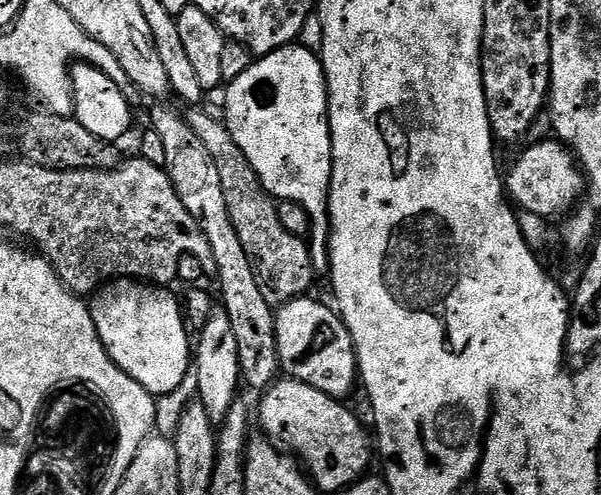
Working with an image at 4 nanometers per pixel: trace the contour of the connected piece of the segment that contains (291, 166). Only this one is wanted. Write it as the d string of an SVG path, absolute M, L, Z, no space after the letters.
M291 46L281 48L275 52L269 52L266 56L255 59L251 63L248 70L244 70L244 74L240 74L240 78L229 81L226 92L225 107L225 125L230 129L232 138L236 142L236 146L240 146L240 150L244 154L244 158L248 158L248 162L252 166L252 170L258 175L258 180L263 188L270 193L271 197L277 198L279 201L291 200L293 204L298 204L306 211L307 217L311 221L327 219L330 210L330 179L332 178L332 142L330 141L330 113L328 111L328 101L326 99L326 76L322 73L322 61L313 51L301 46Z

